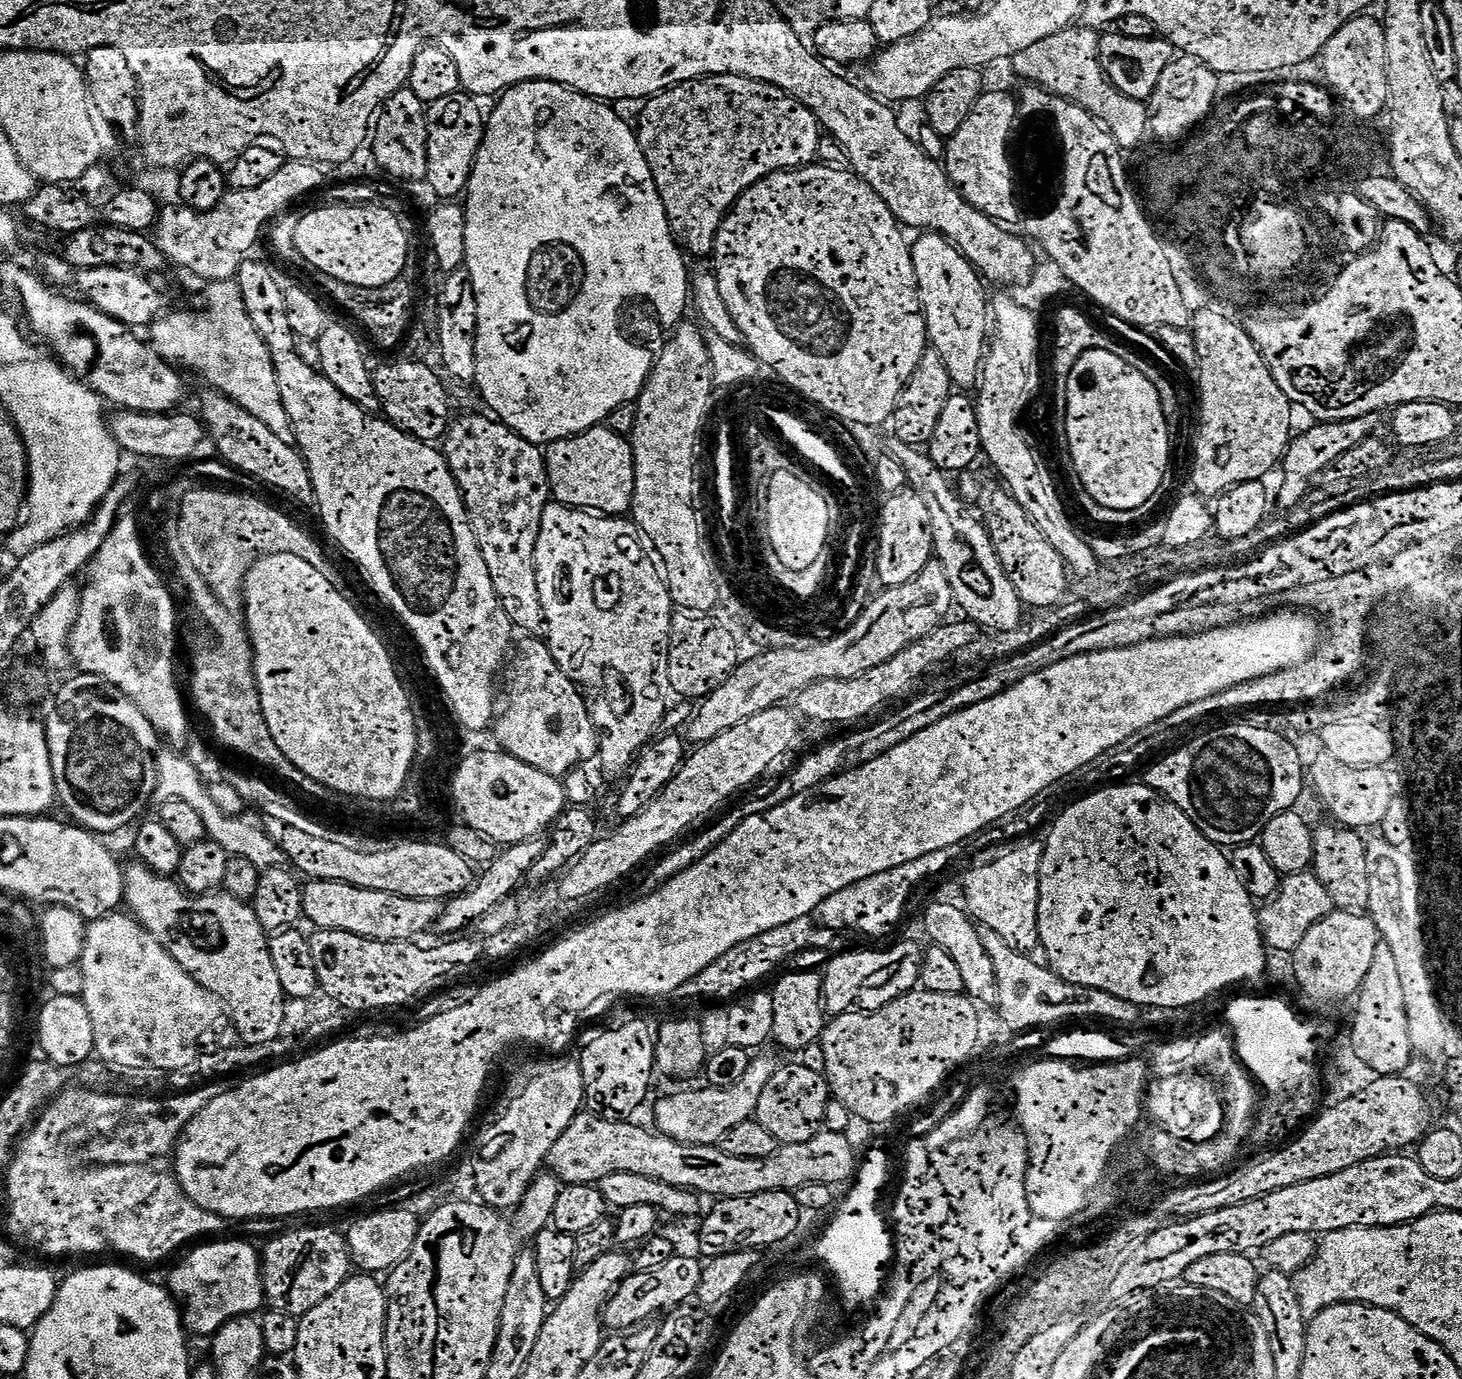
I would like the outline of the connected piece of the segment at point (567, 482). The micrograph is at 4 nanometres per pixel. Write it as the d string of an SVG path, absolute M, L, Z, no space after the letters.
M597 426L580 436L560 440L546 452L548 486L555 503L620 518L632 507L636 489L636 459L632 445L608 426Z

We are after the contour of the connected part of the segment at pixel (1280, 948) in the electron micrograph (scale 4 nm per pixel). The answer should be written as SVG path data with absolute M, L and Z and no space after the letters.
M1315 871L1294 872L1285 875L1280 882L1280 890L1259 909L1260 933L1264 936L1265 945L1276 952L1291 954L1310 934L1310 930L1322 918L1326 918L1334 910L1330 890L1316 877Z

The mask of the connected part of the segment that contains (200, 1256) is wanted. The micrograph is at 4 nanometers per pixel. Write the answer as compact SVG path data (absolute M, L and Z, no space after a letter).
M220 1240L217 1244L208 1243L212 1242L201 1243L187 1253L190 1258L196 1258L194 1262L198 1272L196 1280L190 1278L184 1282L166 1284L171 1294L178 1294L178 1288L180 1288L182 1298L176 1300L182 1300L179 1310L185 1329L191 1335L193 1332L194 1335L205 1336L205 1338L215 1336L231 1320L259 1313L266 1304L262 1256L258 1248L247 1244L244 1240Z

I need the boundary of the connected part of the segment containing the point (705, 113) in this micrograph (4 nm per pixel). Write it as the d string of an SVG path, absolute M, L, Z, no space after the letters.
M706 76L698 80L688 80L684 84L676 84L664 92L659 92L657 96L651 97L641 108L644 109L640 112L638 135L642 146L642 154L654 174L654 182L658 186L658 194L662 198L662 206L666 210L666 218L672 227L672 235L676 237L681 249L689 257L711 257L713 255L716 247L716 236L723 228L728 213L740 201L743 192L749 192L757 182L768 179L775 172L786 172L809 167L815 161L812 159L815 158L816 151L820 148L822 129L814 113L806 106L802 106L802 102L798 102L795 96L787 96L778 86L767 84L761 80L751 80L745 76Z

